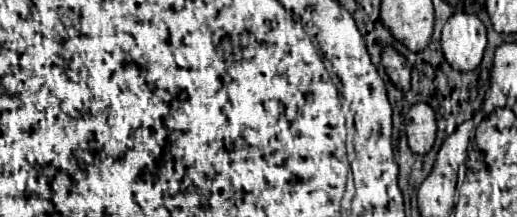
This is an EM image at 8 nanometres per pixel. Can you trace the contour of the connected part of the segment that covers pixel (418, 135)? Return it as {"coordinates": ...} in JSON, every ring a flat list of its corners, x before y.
{"coordinates":[[425,102,413,104,405,116,405,134,409,148,415,154,427,154,433,148,435,132,437,132,437,124,431,106]]}

